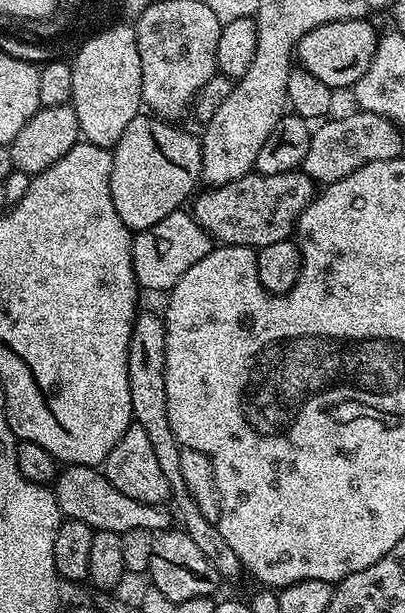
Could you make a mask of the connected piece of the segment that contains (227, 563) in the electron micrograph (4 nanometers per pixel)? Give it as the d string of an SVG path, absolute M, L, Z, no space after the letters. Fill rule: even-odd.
M139 313L134 320L132 336L128 344L128 392L132 392L132 418L137 426L148 432L148 440L156 451L156 460L160 460L160 469L170 485L170 502L176 511L176 518L180 521L181 529L192 536L193 542L212 560L219 579L234 582L243 577L244 571L240 556L232 552L228 540L220 536L217 525L206 519L200 503L194 499L190 486L186 483L186 474L182 471L182 454L180 444L168 424L168 392L164 392L164 356L166 355L166 323L154 314ZM175 506L175 507L174 507ZM178 509L178 514L177 510Z

